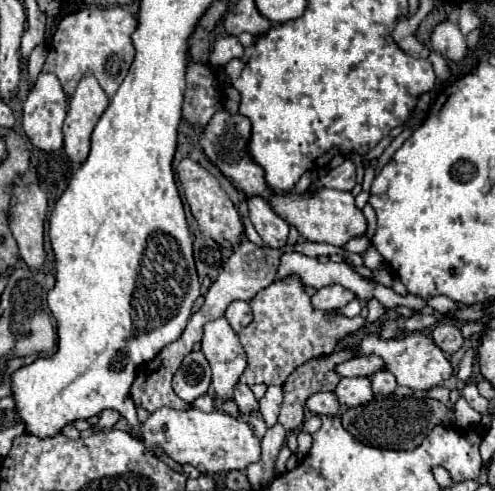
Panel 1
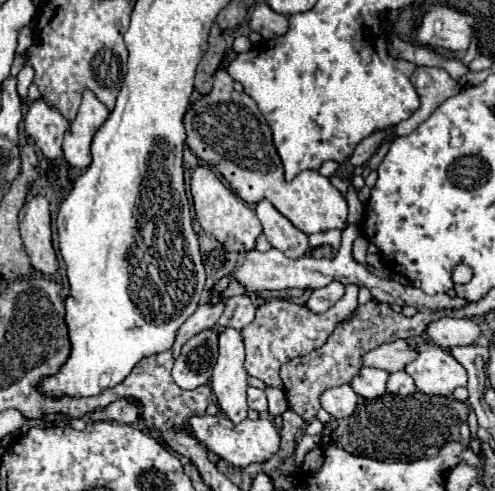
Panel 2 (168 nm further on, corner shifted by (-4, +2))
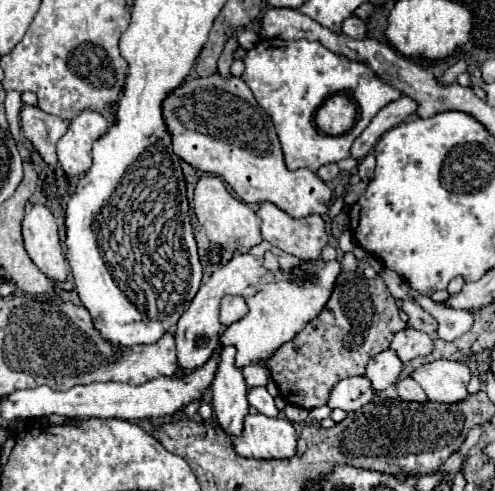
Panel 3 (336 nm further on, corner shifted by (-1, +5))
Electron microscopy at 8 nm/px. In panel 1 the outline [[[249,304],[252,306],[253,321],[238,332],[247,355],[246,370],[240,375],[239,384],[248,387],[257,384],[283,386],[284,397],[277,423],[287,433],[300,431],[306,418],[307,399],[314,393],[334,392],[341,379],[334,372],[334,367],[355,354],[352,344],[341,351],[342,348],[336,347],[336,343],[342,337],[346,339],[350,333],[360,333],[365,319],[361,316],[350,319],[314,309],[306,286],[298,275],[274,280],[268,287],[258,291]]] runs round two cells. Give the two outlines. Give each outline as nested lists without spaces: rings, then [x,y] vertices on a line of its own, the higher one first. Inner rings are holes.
[[[298,275],[274,280],[258,291],[249,304],[252,306],[253,321],[238,332],[247,355],[246,370],[240,375],[239,384],[248,387],[257,384],[283,386],[295,369],[306,361],[335,353],[339,349],[336,343],[342,337],[344,340],[350,333],[360,333],[365,325],[365,319],[361,316],[350,319],[314,309],[306,286]]]
[[[352,344],[348,345],[348,349],[338,349],[335,353],[331,353],[328,356],[312,359],[302,364],[299,369],[295,369],[294,372],[287,377],[285,383],[283,383],[284,397],[282,404],[280,404],[280,410],[277,418],[277,423],[284,427],[284,430],[289,432],[300,431],[303,421],[305,421],[305,403],[310,396],[318,392],[334,392],[340,377],[334,372],[336,364],[340,364],[343,361],[347,361],[353,358],[355,350],[353,350]]]

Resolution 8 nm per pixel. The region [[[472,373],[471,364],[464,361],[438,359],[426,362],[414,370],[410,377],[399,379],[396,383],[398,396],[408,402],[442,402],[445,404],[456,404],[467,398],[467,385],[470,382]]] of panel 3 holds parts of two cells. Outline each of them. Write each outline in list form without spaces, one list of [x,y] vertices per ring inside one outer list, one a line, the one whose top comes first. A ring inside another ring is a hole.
[[[438,359],[415,369],[410,377],[421,386],[428,400],[451,405],[467,398],[471,375],[467,360]]]
[[[411,377],[399,379],[396,385],[397,394],[402,400],[408,400],[408,402],[426,402],[428,400],[421,386]]]

